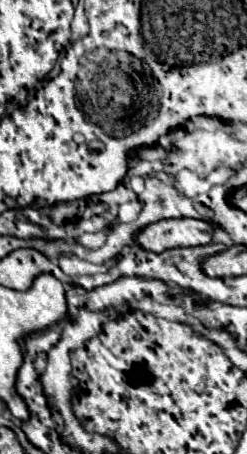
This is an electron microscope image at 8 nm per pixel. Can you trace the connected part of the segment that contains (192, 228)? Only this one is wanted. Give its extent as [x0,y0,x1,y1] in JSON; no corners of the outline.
[135,218,215,252]

